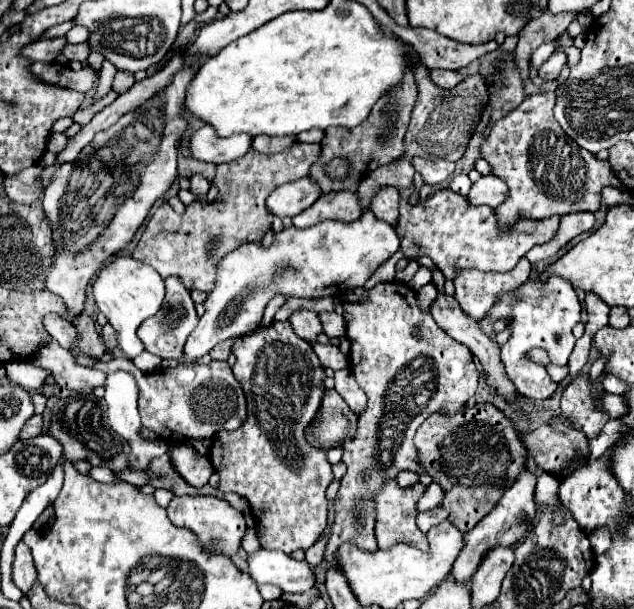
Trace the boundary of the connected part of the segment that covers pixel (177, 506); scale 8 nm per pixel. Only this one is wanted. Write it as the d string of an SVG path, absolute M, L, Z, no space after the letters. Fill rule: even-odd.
M184 495L184 497L174 497L166 511L174 525L186 527L192 533L196 533L200 545L206 551L232 557L242 547L242 537L246 535L246 521L244 521L244 515L238 509L234 509L226 499L212 497L212 495L198 495L198 497Z

